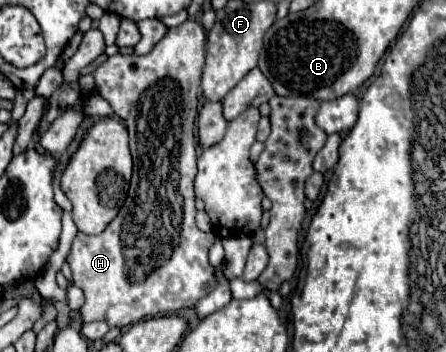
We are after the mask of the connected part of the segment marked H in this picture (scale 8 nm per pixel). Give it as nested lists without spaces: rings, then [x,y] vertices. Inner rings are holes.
[[[185,20],[181,26],[177,28],[169,28],[167,36],[145,56],[137,56],[137,54],[129,54],[129,56],[123,56],[123,54],[115,54],[115,56],[109,56],[107,62],[103,62],[95,72],[95,90],[111,104],[113,112],[117,116],[121,116],[121,120],[125,122],[127,126],[127,132],[129,132],[129,148],[131,148],[131,156],[133,156],[133,178],[131,178],[131,186],[129,186],[129,192],[127,192],[127,200],[123,204],[123,208],[119,210],[119,214],[115,216],[115,220],[97,236],[87,236],[87,234],[77,234],[75,240],[73,240],[73,246],[69,250],[69,256],[67,256],[67,262],[69,262],[72,270],[72,282],[74,285],[79,286],[83,292],[85,292],[85,304],[81,306],[81,322],[95,322],[95,320],[103,320],[107,322],[109,326],[127,326],[127,324],[133,324],[133,322],[139,322],[143,318],[151,318],[151,316],[157,316],[157,314],[173,314],[181,308],[191,308],[195,306],[201,298],[205,298],[207,294],[211,294],[217,286],[217,270],[215,266],[209,264],[209,258],[207,258],[207,252],[209,252],[209,246],[213,244],[213,236],[207,236],[205,232],[201,232],[195,224],[195,190],[193,190],[193,178],[197,176],[197,144],[195,144],[195,138],[193,138],[193,128],[195,128],[195,116],[197,116],[197,96],[199,96],[199,86],[201,86],[201,70],[203,70],[203,62],[205,62],[205,30],[201,24],[197,24],[195,20]],[[177,192],[183,196],[183,204],[177,204]],[[123,244],[129,244],[129,250],[131,250],[131,272],[129,272],[129,266],[125,264],[125,256],[123,256]]]

